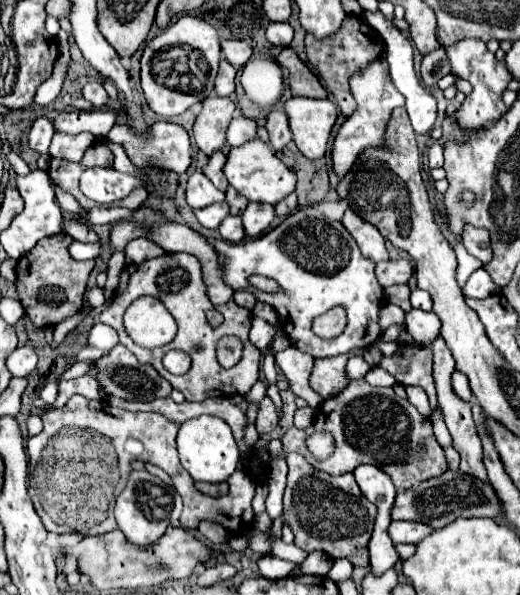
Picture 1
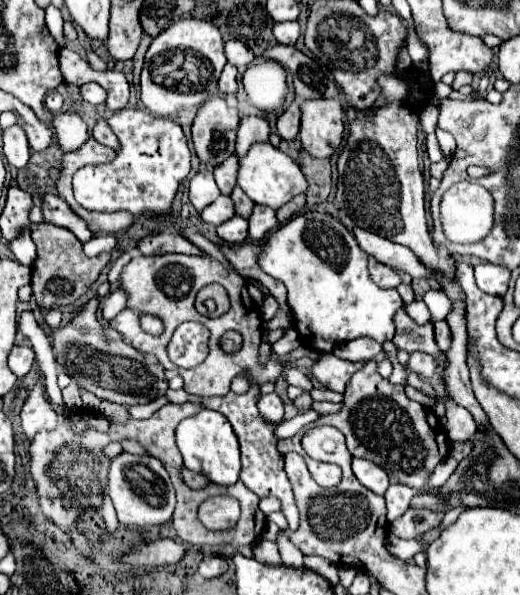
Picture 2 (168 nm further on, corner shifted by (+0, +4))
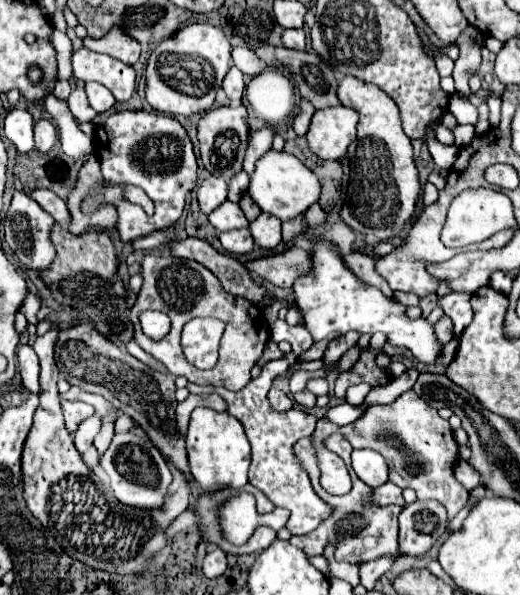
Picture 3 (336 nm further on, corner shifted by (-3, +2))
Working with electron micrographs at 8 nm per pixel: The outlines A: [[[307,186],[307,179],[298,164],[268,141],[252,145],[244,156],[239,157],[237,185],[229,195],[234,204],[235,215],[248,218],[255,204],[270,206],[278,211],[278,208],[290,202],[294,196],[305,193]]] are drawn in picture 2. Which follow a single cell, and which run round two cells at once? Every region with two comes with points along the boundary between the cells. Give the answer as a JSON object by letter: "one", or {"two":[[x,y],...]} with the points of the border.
{"A":{"two":[[236,185],[246,194],[255,203]]}}

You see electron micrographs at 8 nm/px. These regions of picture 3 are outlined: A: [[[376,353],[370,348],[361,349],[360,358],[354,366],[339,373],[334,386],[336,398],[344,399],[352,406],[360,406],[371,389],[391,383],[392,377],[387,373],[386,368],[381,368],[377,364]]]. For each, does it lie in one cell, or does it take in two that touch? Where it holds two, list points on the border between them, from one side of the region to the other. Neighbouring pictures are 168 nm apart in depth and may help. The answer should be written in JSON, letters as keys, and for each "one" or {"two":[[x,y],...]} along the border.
{"A":{"two":[[371,388],[364,381],[354,383],[344,392],[344,399]]}}

